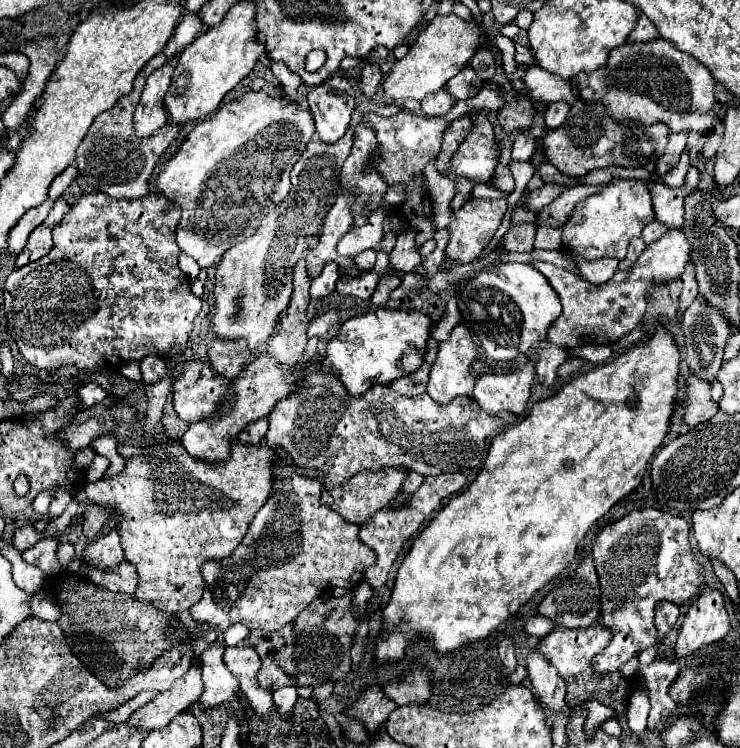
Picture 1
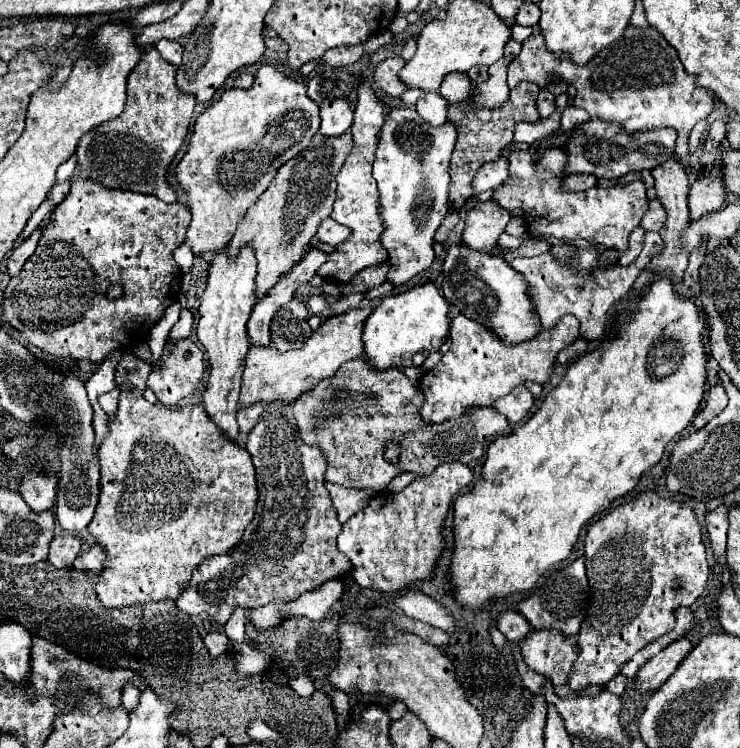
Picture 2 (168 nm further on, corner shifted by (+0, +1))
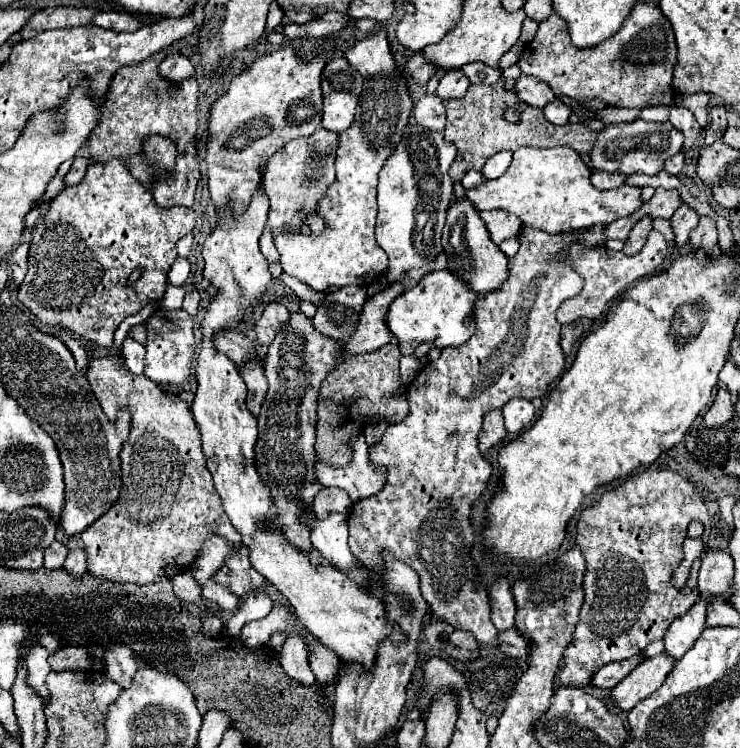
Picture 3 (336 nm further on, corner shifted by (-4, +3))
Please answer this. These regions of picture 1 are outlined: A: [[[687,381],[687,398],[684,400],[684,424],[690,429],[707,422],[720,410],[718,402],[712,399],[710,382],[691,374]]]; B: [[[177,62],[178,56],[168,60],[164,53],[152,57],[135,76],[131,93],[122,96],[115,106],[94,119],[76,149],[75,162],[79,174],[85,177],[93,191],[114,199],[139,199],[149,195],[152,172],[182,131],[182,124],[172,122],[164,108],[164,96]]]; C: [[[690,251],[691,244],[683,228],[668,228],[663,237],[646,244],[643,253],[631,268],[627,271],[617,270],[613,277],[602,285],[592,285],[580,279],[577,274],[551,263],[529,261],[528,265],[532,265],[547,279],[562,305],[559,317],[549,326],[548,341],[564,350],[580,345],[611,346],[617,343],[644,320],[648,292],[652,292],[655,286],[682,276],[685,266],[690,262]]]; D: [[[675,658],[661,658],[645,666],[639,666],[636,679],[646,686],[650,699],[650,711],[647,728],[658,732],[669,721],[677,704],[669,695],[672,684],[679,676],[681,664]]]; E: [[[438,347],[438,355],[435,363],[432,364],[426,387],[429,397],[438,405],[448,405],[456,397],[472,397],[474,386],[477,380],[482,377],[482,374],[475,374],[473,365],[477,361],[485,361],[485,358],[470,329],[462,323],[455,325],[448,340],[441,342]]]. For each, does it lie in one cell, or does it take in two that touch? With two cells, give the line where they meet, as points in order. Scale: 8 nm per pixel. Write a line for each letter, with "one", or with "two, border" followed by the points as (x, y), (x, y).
A: one
B: two, border (168, 60), (145, 80), (132, 121), (134, 132), (144, 137), (169, 119)
C: one
D: one
E: one

